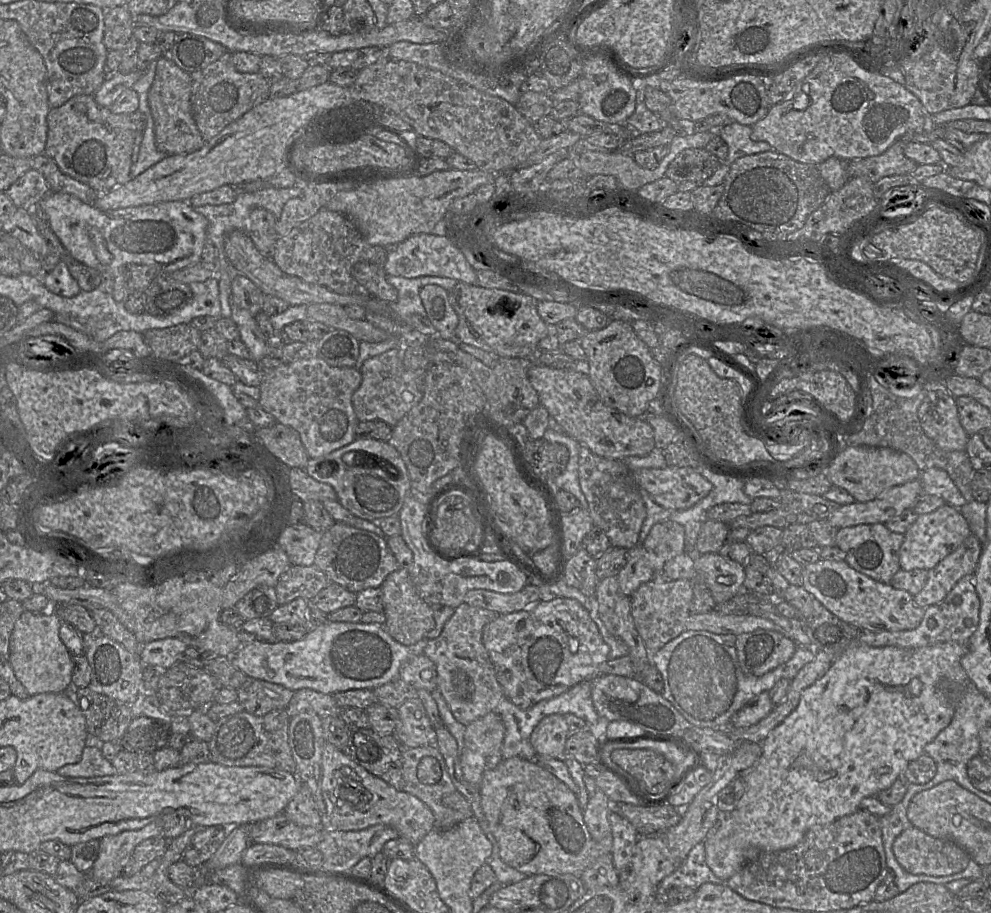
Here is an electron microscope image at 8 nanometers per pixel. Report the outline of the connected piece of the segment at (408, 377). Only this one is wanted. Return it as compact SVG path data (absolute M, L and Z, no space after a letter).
M402 347L367 359L360 373L361 384L352 395L352 405L358 421L380 420L393 428L423 397L426 370L407 370L403 365Z

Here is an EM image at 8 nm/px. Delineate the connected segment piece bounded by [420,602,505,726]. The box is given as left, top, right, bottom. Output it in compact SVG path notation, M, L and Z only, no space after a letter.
M463 602L454 609L440 635L430 640L424 639L420 646L421 652L436 666L437 688L455 719L465 726L494 711L505 697L493 663L482 643L483 627L497 616L494 611Z

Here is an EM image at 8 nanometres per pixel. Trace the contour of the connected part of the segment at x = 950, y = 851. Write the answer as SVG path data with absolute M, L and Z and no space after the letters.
M910 826L897 836L893 852L898 863L910 874L929 876L949 876L962 872L971 860L967 851L951 840L932 837L922 830Z

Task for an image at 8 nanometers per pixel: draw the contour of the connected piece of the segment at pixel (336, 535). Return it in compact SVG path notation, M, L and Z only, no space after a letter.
M336 522L322 534L314 564L327 578L350 592L358 593L367 588L381 587L385 578L401 568L387 547L386 537Z

